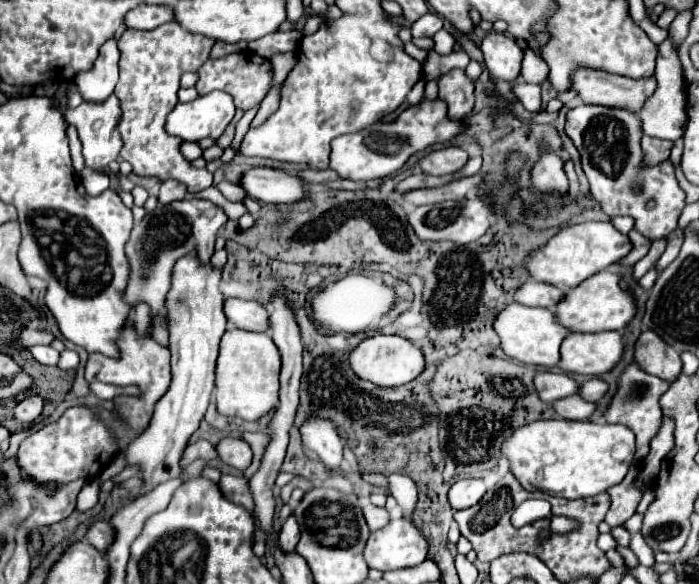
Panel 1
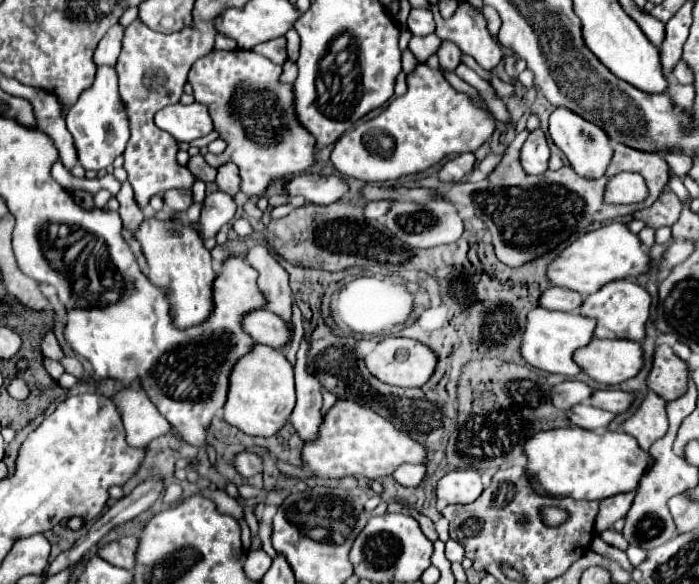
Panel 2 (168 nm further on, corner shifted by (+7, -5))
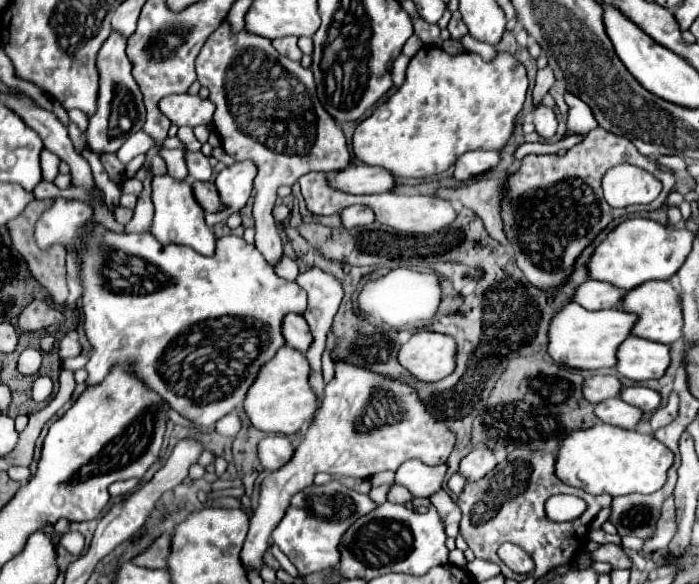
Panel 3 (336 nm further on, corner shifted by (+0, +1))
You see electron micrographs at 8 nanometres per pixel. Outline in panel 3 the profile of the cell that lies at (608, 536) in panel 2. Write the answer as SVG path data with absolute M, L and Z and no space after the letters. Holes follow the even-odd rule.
M592 529L590 539L596 541L596 543L618 543L618 545L622 543L622 537L620 535L610 535L610 533L602 531L602 529Z

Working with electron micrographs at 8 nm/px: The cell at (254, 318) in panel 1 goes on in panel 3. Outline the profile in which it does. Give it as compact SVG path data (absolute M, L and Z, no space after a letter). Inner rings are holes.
M288 313L282 319L282 337L284 337L288 347L294 347L302 353L310 347L310 341L312 341L304 317L296 315L296 313Z

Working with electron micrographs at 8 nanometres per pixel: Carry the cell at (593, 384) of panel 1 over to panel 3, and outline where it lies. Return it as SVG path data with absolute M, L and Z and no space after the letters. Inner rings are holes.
M644 385L624 387L620 391L620 399L626 401L628 405L642 409L642 411L654 411L660 405L660 395L656 391L652 391L650 387L644 387Z

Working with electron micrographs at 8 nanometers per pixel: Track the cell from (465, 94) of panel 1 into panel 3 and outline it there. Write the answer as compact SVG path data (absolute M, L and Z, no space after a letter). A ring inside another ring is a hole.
M458 11L452 13L452 19L448 23L448 31L450 31L450 39L454 39L454 41L460 41L468 33L468 29L466 29L466 25L464 25L464 21L462 21Z

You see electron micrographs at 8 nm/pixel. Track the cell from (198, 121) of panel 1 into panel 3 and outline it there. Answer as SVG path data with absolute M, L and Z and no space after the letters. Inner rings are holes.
M168 95L160 101L160 111L178 127L188 125L210 125L214 115L214 103L198 95Z

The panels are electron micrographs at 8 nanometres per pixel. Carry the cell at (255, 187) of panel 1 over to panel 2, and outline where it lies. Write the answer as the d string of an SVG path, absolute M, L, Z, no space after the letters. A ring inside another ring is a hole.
M303 173L289 181L287 185L291 197L305 197L307 203L315 205L331 205L339 199L343 199L349 193L349 183L337 175L315 175L315 173Z

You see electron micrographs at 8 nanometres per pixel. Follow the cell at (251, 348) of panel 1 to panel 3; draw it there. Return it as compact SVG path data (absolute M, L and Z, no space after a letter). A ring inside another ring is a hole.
M288 345L280 347L278 353L260 367L258 377L244 399L244 411L256 429L266 433L292 435L300 431L302 423L316 413L318 399L314 399L314 393L308 385L308 369L310 367L306 357Z

